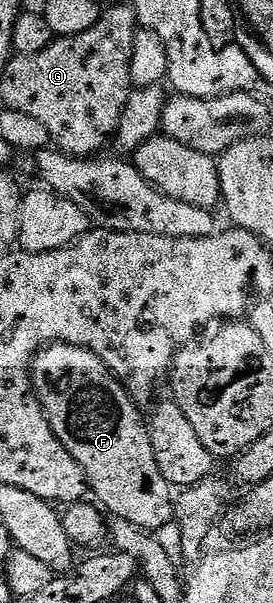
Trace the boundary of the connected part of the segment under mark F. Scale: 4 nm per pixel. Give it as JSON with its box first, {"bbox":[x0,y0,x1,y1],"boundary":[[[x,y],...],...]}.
{"bbox":[32,343,175,533],"boundary":[[[67,343],[47,346],[34,356],[32,394],[46,412],[46,420],[50,422],[52,433],[58,438],[62,448],[78,463],[87,488],[92,495],[94,491],[95,497],[99,499],[97,502],[107,512],[110,510],[114,519],[128,520],[143,531],[154,533],[158,531],[157,527],[162,527],[175,518],[175,500],[170,499],[172,486],[157,468],[147,420],[144,415],[142,419],[137,405],[130,400],[131,392],[107,371],[105,363],[97,355],[83,347]]]}

